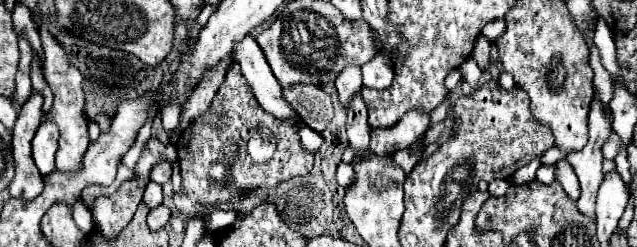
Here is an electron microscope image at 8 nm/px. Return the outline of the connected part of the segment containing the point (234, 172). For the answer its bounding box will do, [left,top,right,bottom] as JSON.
[173,64,313,218]

